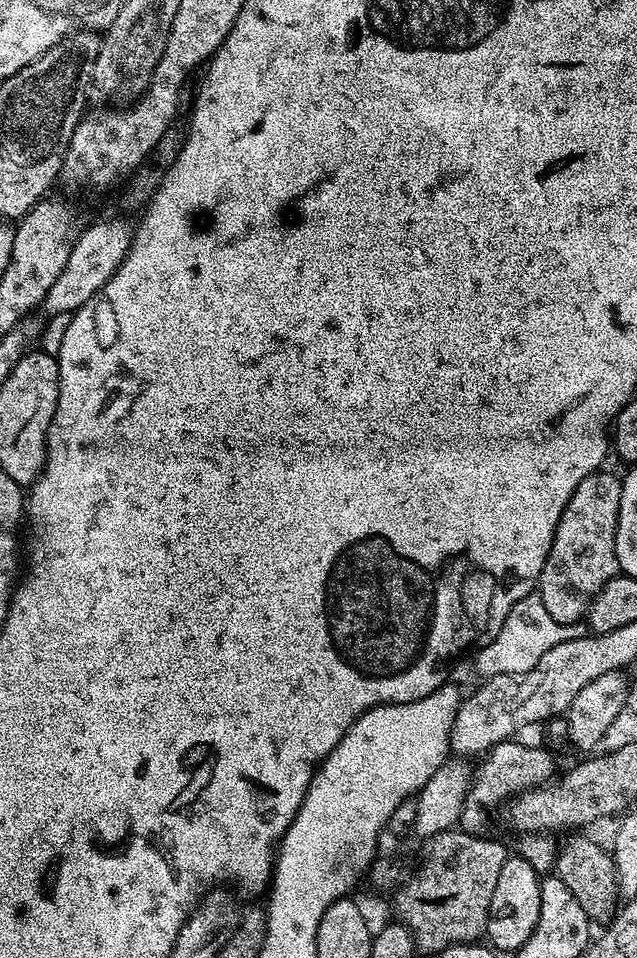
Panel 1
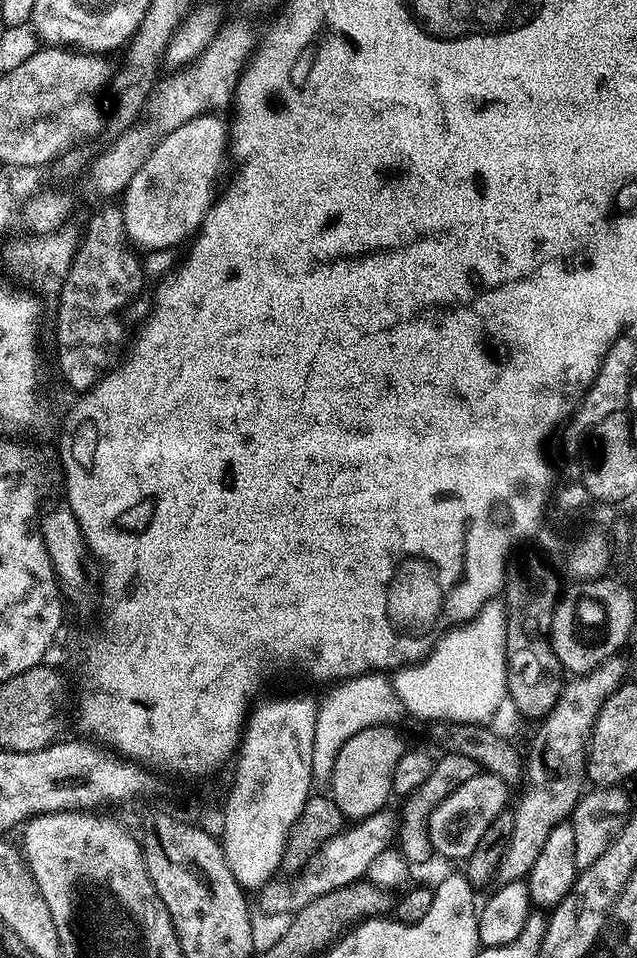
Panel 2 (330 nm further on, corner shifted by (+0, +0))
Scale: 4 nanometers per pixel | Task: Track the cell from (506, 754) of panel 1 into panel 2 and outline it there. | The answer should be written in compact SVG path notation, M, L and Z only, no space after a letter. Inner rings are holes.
M443 753L433 763L430 775L426 777L426 782L418 786L411 794L403 797L401 808L398 808L398 849L401 855L412 866L424 864L434 856L430 834L428 833L428 819L434 814L434 810L440 803L450 798L453 792L460 786L465 785L470 778L474 778L482 772L480 765L474 763L470 758L465 758L462 754Z

